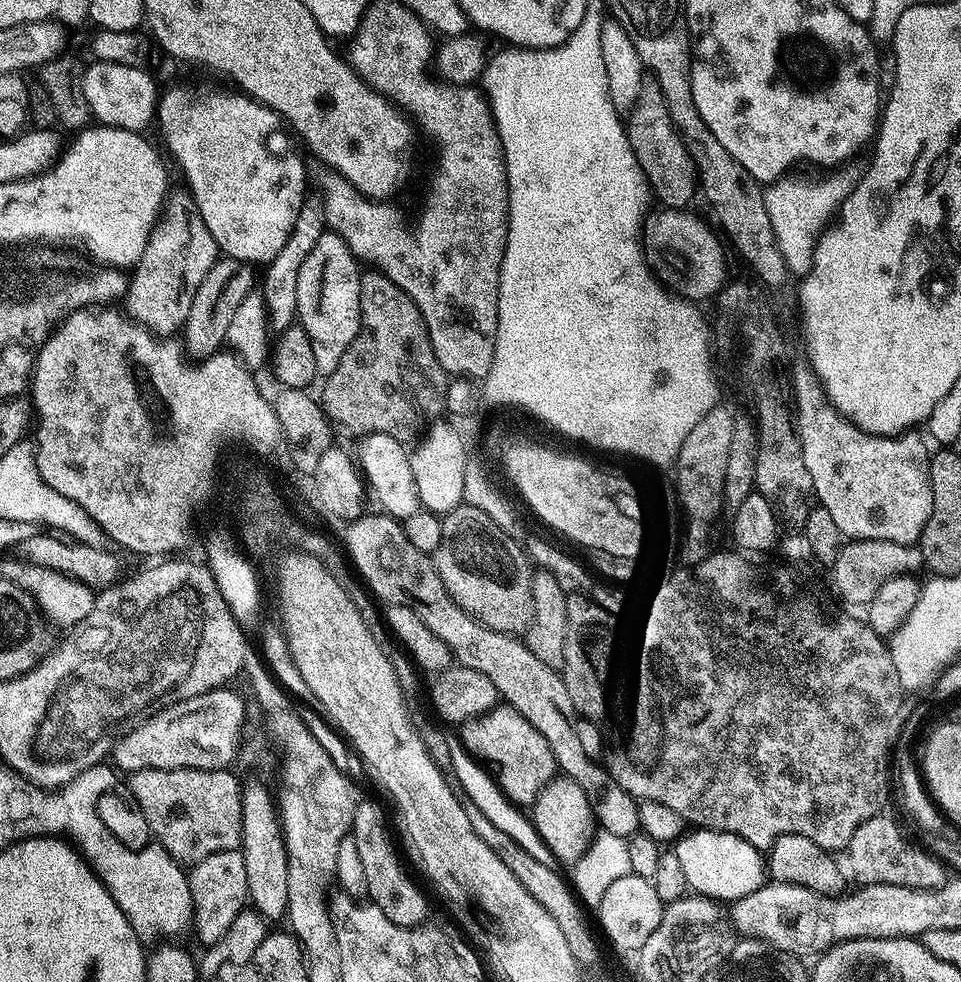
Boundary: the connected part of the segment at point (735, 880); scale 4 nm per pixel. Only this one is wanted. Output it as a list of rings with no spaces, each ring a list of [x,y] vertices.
[[[694,830],[675,841],[674,858],[682,866],[688,888],[693,893],[711,897],[717,902],[731,902],[746,894],[754,894],[766,882],[766,856],[761,849],[755,848],[741,836],[729,832],[714,832],[711,830]]]

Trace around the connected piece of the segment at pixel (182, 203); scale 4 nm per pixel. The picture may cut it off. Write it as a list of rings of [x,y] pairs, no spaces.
[[[173,191],[167,197],[162,215],[156,221],[148,244],[134,265],[136,274],[130,278],[126,293],[127,315],[141,328],[160,338],[168,338],[171,332],[179,333],[188,322],[194,294],[218,259],[218,247],[191,191]]]

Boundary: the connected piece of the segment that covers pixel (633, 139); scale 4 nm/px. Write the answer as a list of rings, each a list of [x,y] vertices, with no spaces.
[[[637,106],[631,109],[627,117],[628,141],[642,166],[648,181],[652,185],[655,197],[664,202],[668,210],[684,210],[695,196],[698,196],[698,169],[680,129],[676,127],[668,110],[664,106],[644,108]]]

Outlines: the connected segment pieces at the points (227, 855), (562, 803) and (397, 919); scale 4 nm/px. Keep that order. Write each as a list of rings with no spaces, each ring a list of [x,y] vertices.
[[[235,848],[210,854],[202,858],[202,862],[191,865],[187,878],[192,899],[191,927],[196,928],[196,936],[201,940],[202,945],[216,944],[229,930],[234,918],[237,918],[249,903],[243,851]]]
[[[563,774],[553,778],[538,794],[538,798],[530,805],[530,819],[561,865],[572,866],[581,860],[598,832],[596,815],[592,812],[582,786]]]
[[[357,799],[354,818],[352,819],[351,836],[358,846],[358,855],[362,862],[362,871],[366,873],[367,899],[390,922],[394,922],[403,928],[415,928],[423,925],[428,916],[428,900],[416,889],[414,881],[408,877],[406,869],[400,865],[396,857],[396,848],[388,837],[388,828],[384,825],[384,812],[372,800]]]

